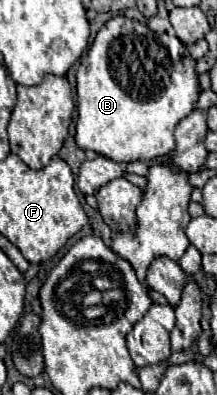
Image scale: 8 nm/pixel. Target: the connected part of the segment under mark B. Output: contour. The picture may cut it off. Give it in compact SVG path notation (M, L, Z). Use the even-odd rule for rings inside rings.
M113 17L95 35L89 53L83 57L81 67L77 71L79 117L75 141L81 149L91 149L117 163L149 161L171 155L171 151L175 149L173 129L183 117L193 111L197 97L199 77L195 71L195 59L185 51L185 45L177 37L169 37L167 33L153 33L147 25L127 17Z

